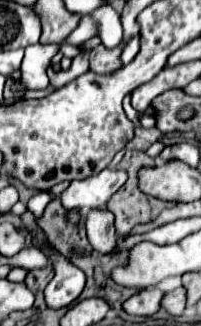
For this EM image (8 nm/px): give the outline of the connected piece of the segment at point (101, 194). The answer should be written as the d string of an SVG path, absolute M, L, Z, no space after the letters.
M103 169L99 175L83 181L71 181L69 189L61 195L61 203L67 211L81 209L103 209L107 201L125 185L127 171L119 169Z

